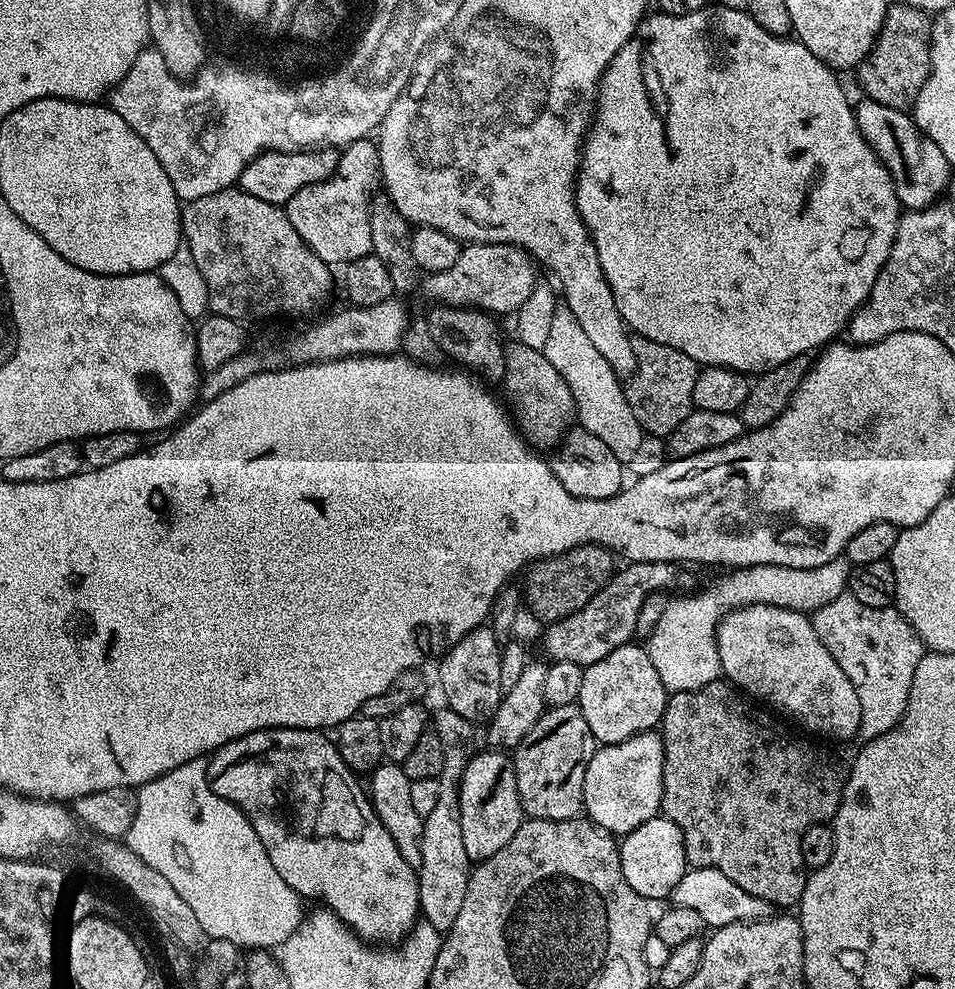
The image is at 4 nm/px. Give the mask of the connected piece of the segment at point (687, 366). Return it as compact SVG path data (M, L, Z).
M636 338L632 341L636 355L636 370L626 384L627 401L634 410L634 418L649 437L667 438L670 433L694 410L692 395L698 365L682 350L662 346L662 342Z

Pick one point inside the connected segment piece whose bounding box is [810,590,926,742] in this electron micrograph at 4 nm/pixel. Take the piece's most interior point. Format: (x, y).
(878, 650)

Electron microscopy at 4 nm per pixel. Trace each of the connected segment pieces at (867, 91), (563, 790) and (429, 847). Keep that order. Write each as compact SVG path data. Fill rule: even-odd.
M903 2L889 3L878 38L858 65L860 84L864 87L863 95L882 106L907 109L922 90L928 80L928 71L932 69L928 53L929 43L930 20L925 12Z
M575 703L545 710L512 756L518 798L525 813L537 820L577 819L584 807L586 766L597 747L590 726L586 726L586 718Z
M447 706L430 716L431 731L438 734L438 742L442 746L442 770L438 777L436 801L429 812L423 813L422 834L420 835L420 862L418 875L420 878L420 916L423 923L434 926L434 930L447 934L454 926L454 918L458 918L458 910L462 910L462 901L466 898L470 861L466 854L466 845L462 842L462 818L460 817L460 779L466 766L478 751L476 745L477 725L466 718L454 714Z

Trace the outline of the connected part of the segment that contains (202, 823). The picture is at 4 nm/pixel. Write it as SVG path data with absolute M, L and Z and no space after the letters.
M203 759L190 760L139 785L134 822L126 843L146 866L154 866L154 870L178 890L186 906L194 910L194 918L198 918L198 926L202 926L205 937L229 940L244 950L272 950L294 934L306 915L306 908L300 905L302 897L282 882L282 874L274 870L266 846L262 846L258 834L254 834L254 826L250 826L244 811L218 795L208 784L208 766Z

